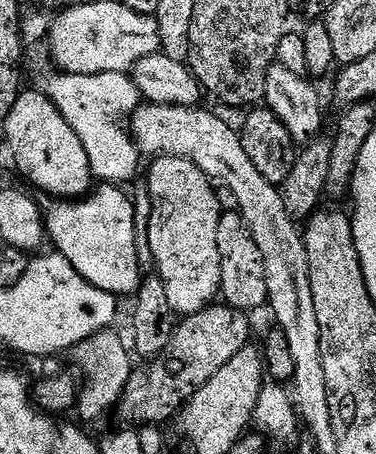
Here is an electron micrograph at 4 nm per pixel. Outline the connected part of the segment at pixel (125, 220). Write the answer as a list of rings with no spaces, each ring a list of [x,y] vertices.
[[[100,185],[95,191],[79,199],[41,198],[38,204],[47,238],[90,285],[117,297],[135,296],[142,282],[142,257],[135,245],[135,205],[129,192],[119,186]]]

